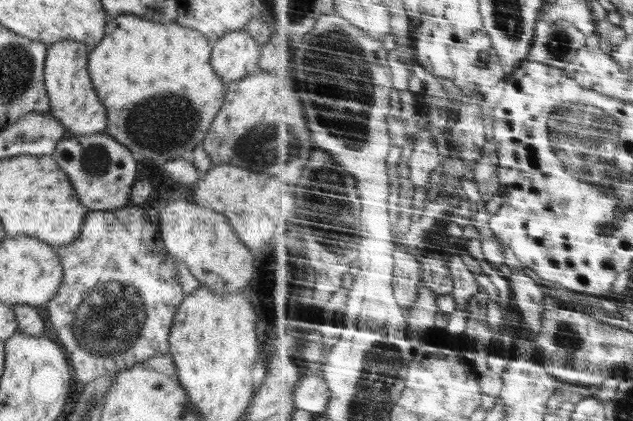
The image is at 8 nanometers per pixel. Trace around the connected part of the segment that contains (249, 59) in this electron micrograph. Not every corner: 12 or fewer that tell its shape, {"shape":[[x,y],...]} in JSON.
{"shape":[[245,30],[211,45],[226,85],[258,70],[262,46]]}

